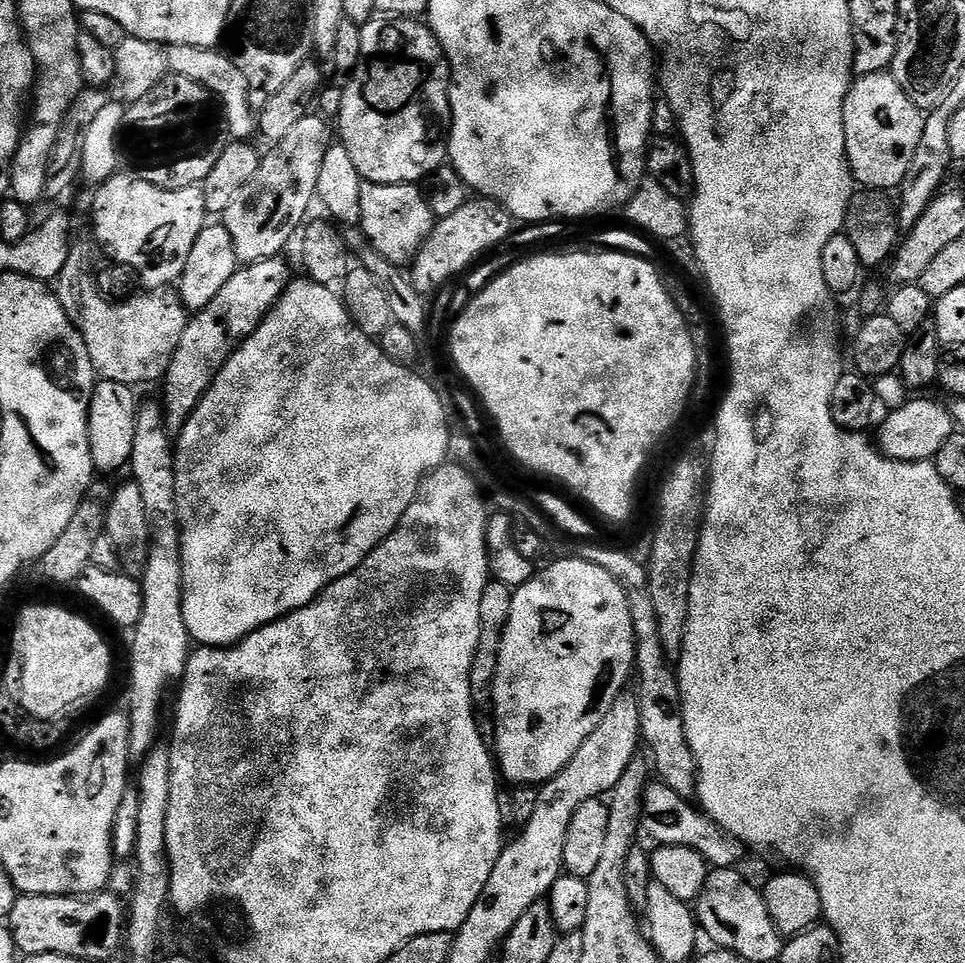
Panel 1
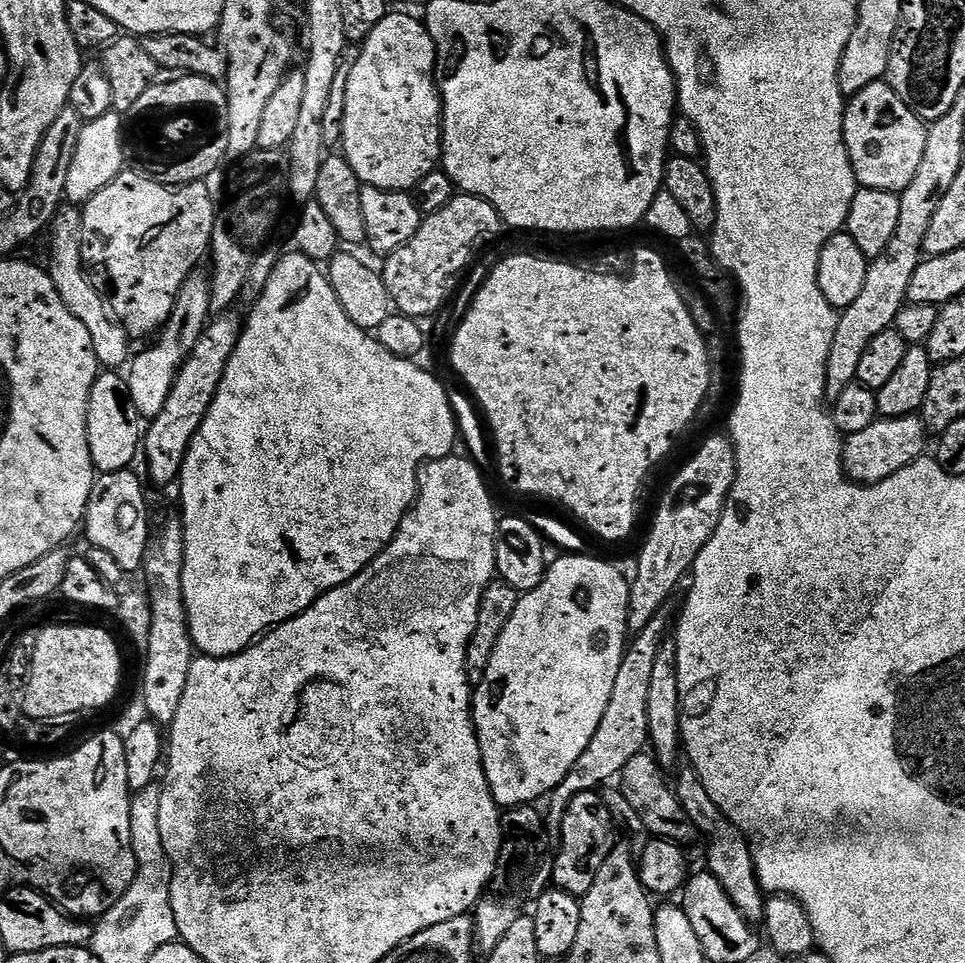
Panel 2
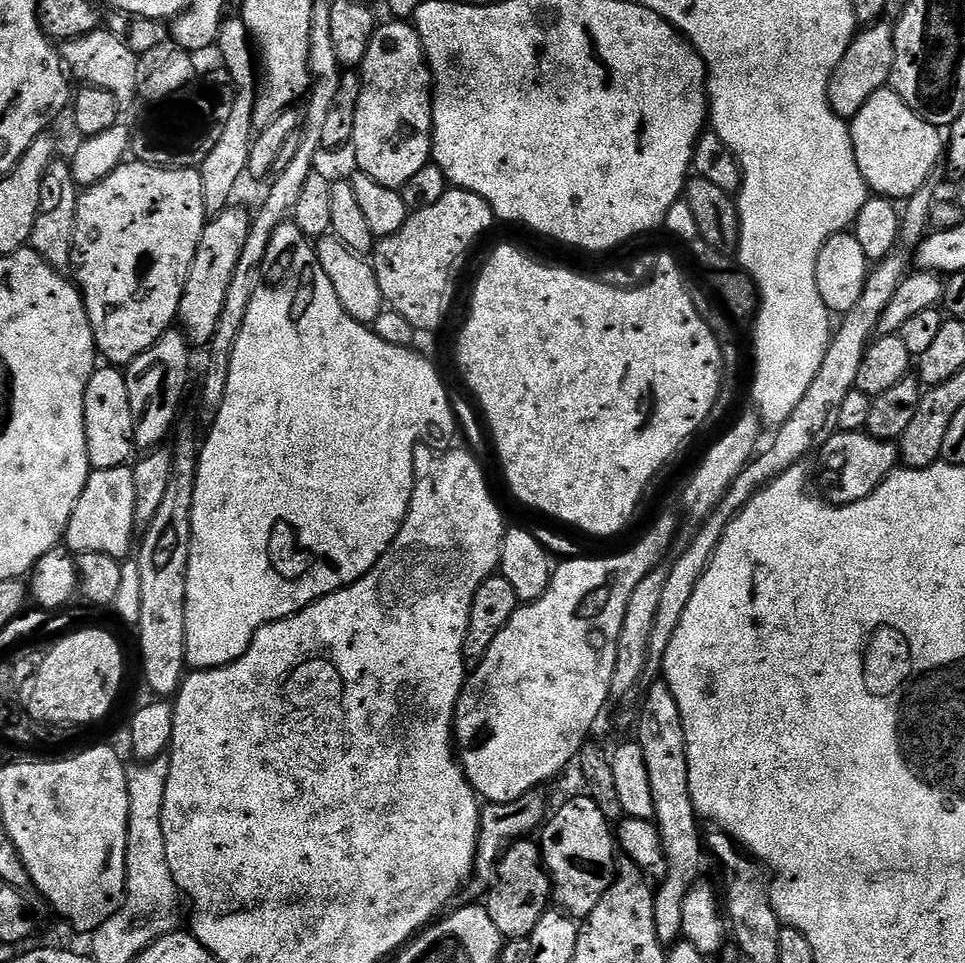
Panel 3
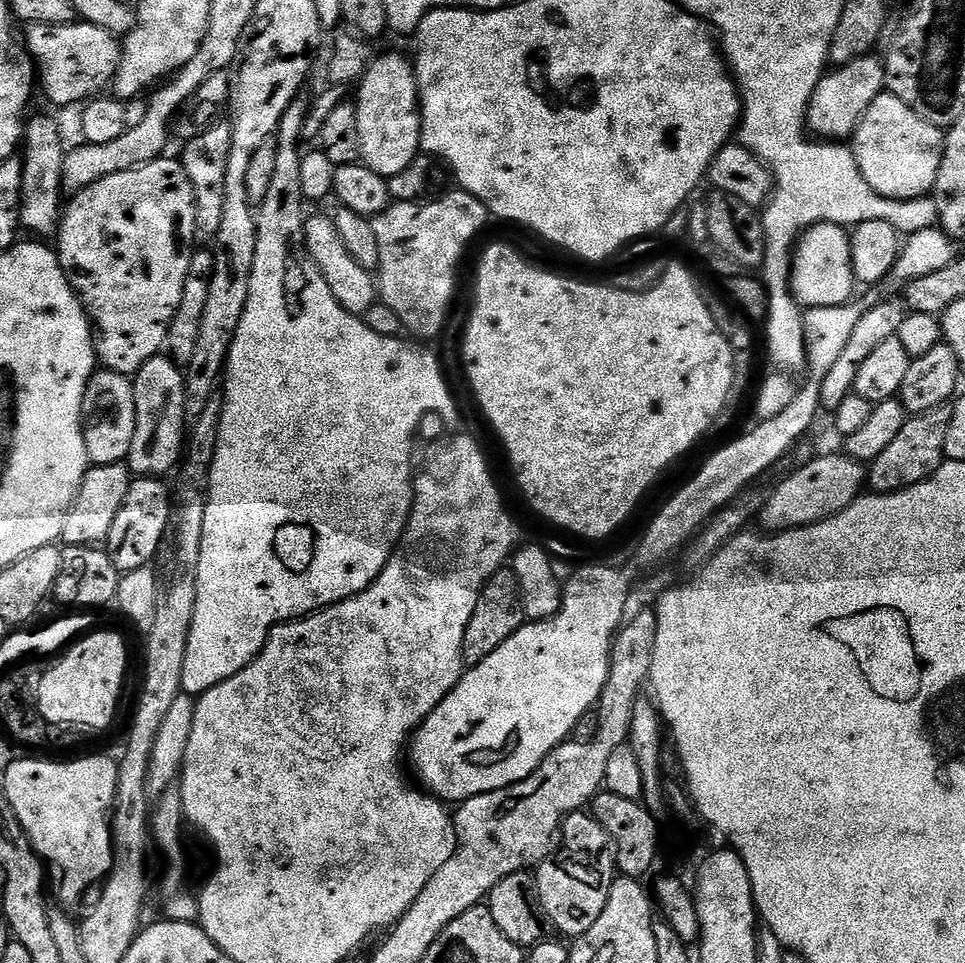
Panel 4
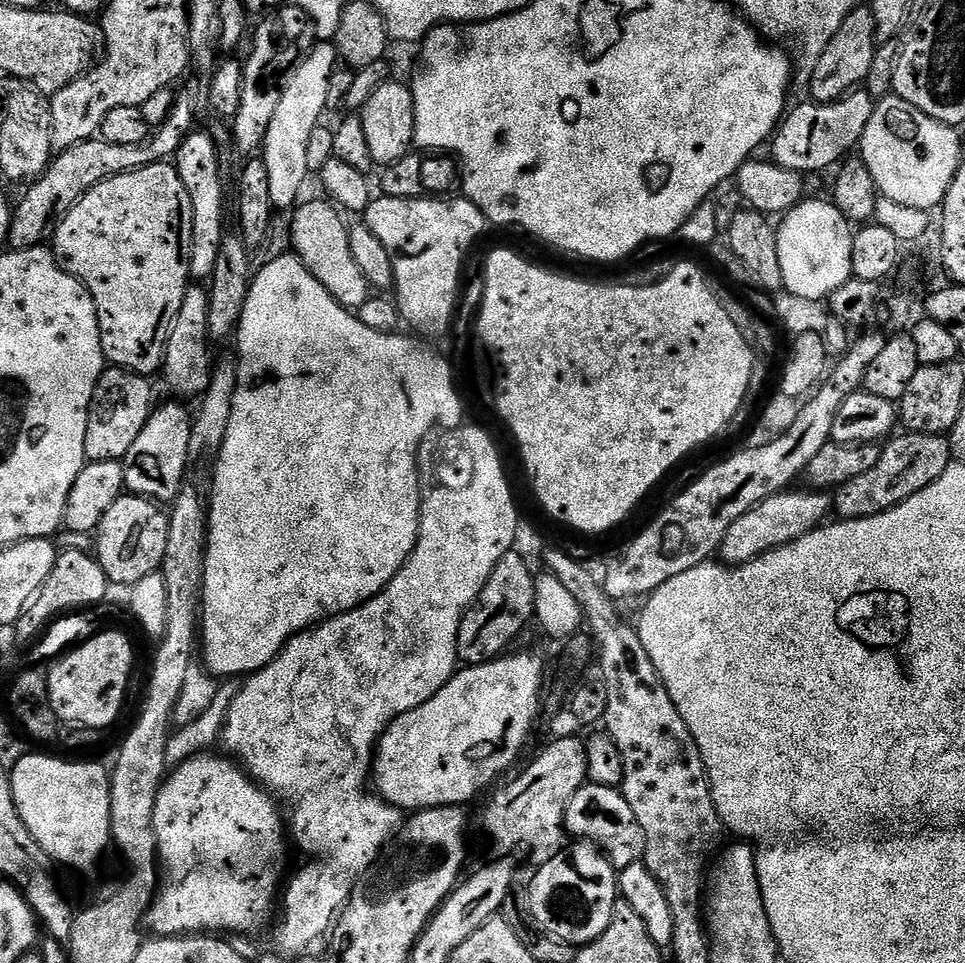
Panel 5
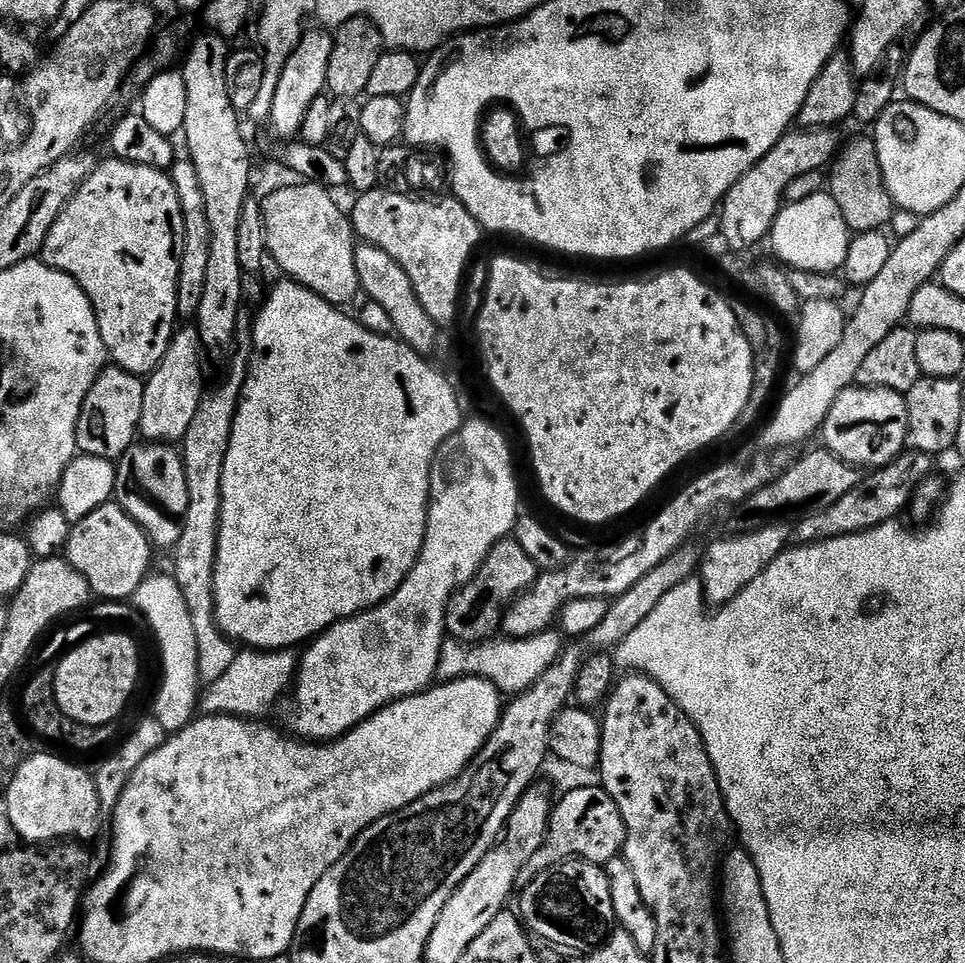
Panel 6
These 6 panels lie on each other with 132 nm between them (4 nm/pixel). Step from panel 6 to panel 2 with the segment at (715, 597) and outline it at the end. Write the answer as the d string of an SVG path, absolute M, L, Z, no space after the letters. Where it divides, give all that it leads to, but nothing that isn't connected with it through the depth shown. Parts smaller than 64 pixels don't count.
M919 415L902 420L877 418L866 430L844 440L844 475L857 484L877 484L921 459L924 452L926 429Z

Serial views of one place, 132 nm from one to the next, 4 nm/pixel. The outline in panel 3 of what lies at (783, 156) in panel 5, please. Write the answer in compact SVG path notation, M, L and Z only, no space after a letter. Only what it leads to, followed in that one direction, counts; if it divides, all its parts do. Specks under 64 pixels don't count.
M877 22L857 31L855 40L842 54L842 62L834 70L828 83L828 101L838 118L851 121L870 102L878 90L889 87L894 66L894 28L891 23Z

